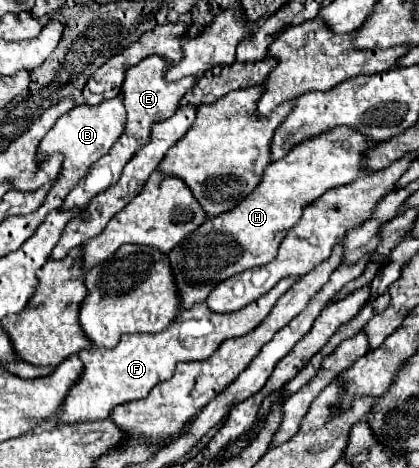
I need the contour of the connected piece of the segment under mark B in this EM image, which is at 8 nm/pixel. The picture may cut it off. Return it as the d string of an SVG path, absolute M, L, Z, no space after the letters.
M121 96L111 98L109 102L101 102L101 106L81 104L81 106L75 106L73 110L69 110L67 114L63 114L55 122L55 126L45 134L45 138L39 144L39 152L37 152L37 162L47 160L53 154L63 154L65 156L61 172L59 172L59 178L53 182L51 190L47 192L41 210L57 210L57 208L61 208L65 196L87 174L89 166L111 150L111 146L121 136L123 128L125 128L125 108L123 108L123 102L121 102Z

